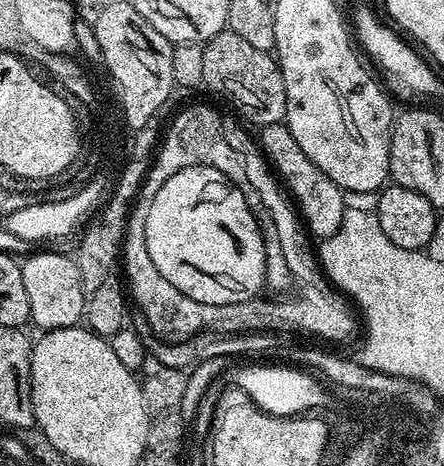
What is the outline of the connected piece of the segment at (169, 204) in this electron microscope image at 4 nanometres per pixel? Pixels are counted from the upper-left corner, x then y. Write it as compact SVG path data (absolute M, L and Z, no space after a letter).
M195 166L174 172L174 176L170 176L170 180L166 180L162 188L158 188L158 196L154 196L153 203L150 204L145 234L146 248L149 249L154 267L170 280L170 284L174 284L174 288L178 288L178 292L190 296L190 300L229 306L248 302L265 289L266 256L259 226L251 215L242 192L214 168Z

